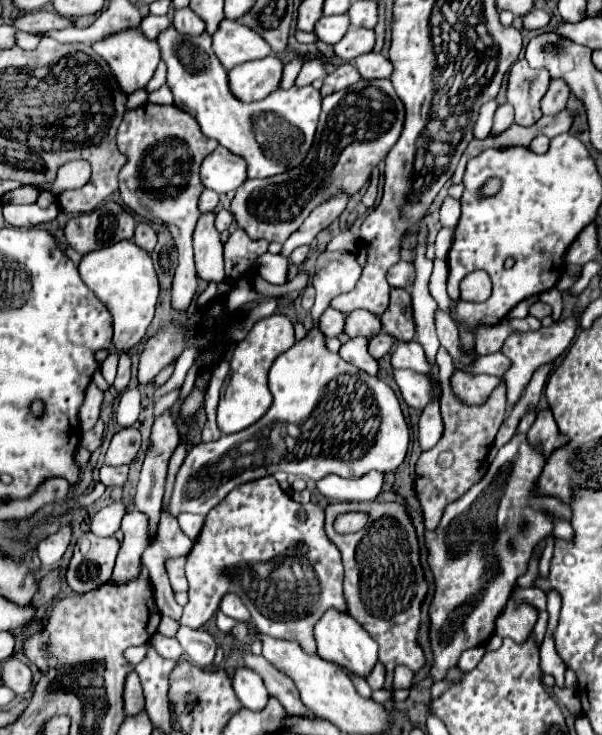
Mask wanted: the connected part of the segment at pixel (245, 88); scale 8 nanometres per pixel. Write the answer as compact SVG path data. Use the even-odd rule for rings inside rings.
M270 54L262 60L244 62L228 72L230 88L242 102L264 100L268 94L280 88L282 70L284 64L276 54Z

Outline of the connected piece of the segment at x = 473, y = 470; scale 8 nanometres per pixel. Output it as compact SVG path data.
M440 348L436 362L440 366L440 382L442 382L440 408L442 408L442 418L444 418L444 436L440 438L436 448L422 452L416 462L416 474L418 474L416 498L424 512L426 530L436 530L440 524L440 516L444 514L444 508L452 500L458 500L460 496L464 496L464 492L468 492L468 488L480 480L478 470L494 442L494 436L500 424L504 422L508 413L506 385L503 380L492 390L490 398L484 404L468 406L452 392L452 386L450 386L450 378L456 372L452 356L448 356L448 352Z

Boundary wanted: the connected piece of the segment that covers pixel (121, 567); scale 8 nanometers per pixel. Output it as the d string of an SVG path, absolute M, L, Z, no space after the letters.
M128 512L122 520L122 532L124 540L116 558L112 584L126 584L128 580L134 580L142 572L140 554L148 546L148 518L144 514Z

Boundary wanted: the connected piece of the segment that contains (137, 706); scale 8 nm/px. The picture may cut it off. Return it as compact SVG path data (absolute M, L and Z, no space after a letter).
M132 670L128 672L128 680L124 682L124 712L126 716L132 716L132 714L140 714L142 710L144 710L142 682L136 670Z

